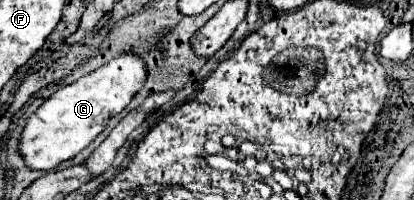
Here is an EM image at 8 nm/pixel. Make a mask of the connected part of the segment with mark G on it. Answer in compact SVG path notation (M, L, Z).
M121 54L119 58L113 58L109 64L101 66L99 70L95 70L91 74L85 74L77 82L73 82L73 84L63 86L61 90L57 90L53 96L49 96L27 118L27 124L25 124L23 132L21 132L21 138L19 138L17 148L19 148L21 158L25 160L25 166L29 170L45 170L45 172L49 172L59 162L65 162L65 160L73 158L75 154L79 154L85 146L89 146L97 138L97 134L103 132L103 128L109 122L109 118L115 116L115 114L119 114L131 102L131 98L141 88L141 82L145 82L145 62L141 62L141 58L137 58L137 56Z

